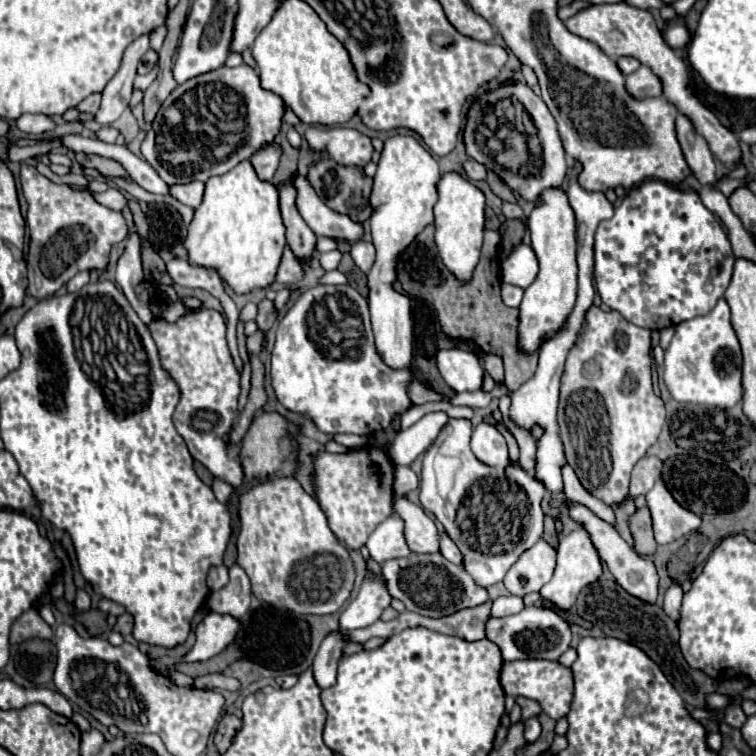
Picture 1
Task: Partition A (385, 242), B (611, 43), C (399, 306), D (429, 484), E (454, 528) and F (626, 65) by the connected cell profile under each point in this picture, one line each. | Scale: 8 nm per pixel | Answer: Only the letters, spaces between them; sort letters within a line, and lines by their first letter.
A C
B
D E
F

